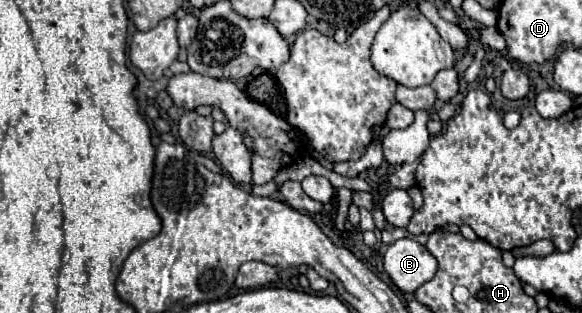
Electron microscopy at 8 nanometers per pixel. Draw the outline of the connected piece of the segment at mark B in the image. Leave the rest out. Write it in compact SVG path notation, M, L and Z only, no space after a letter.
M401 238L393 242L387 248L383 262L391 282L407 294L413 294L437 272L437 260L427 252L425 246L411 238Z

